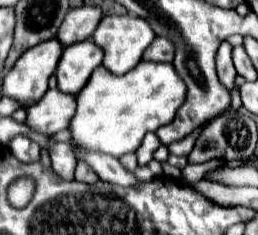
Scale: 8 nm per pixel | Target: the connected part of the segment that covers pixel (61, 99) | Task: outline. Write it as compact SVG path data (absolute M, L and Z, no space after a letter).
M49 89L45 97L27 109L25 125L41 135L53 135L67 129L71 115L75 113L75 97Z

